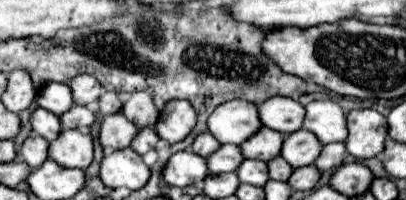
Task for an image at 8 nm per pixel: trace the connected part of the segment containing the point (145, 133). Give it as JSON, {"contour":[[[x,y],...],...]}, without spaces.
{"contour":[[[154,128],[140,130],[138,136],[136,136],[134,142],[132,142],[132,150],[136,150],[140,156],[144,156],[148,150],[152,150],[152,148],[156,146],[158,140],[160,140],[160,138],[158,138],[158,134],[156,134]]]}

